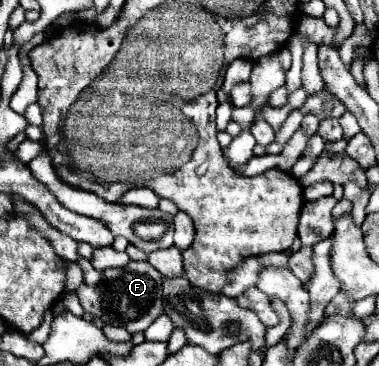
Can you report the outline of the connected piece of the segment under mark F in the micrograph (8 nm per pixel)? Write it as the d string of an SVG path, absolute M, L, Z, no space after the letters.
M130 260L124 268L104 270L102 280L96 286L82 284L76 290L76 294L86 312L102 318L106 324L122 326L130 334L134 334L144 332L164 312L164 298L160 288L162 288L162 276L148 260L142 262Z

